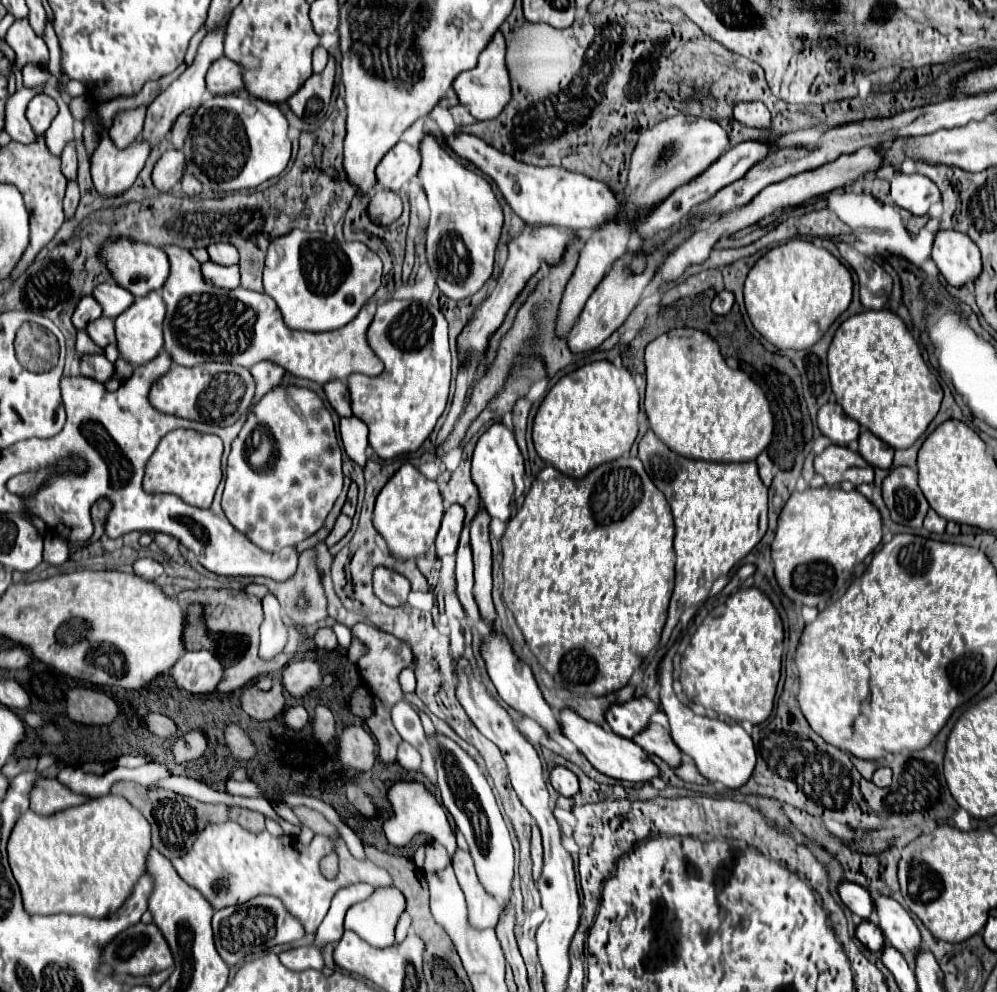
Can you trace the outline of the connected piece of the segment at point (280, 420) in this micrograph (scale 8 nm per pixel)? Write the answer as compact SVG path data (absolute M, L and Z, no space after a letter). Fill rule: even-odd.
M277 387L277 391L269 391L249 413L247 423L243 425L241 433L233 441L227 471L225 471L225 491L223 491L223 511L227 519L239 529L251 543L261 547L267 553L277 553L287 545L297 545L305 541L309 535L319 531L325 523L327 513L331 511L335 499L343 487L343 473L341 473L341 449L335 435L333 419L323 405L321 397L303 387ZM259 431L265 435L265 443L269 443L267 459L263 465L253 465L249 461L249 451L253 451L251 437Z

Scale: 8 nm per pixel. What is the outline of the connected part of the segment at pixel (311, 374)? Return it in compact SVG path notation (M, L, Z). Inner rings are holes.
M165 247L165 253L171 263L171 275L161 289L161 297L167 305L163 321L163 351L169 353L173 363L193 367L215 361L251 369L259 361L267 359L295 377L311 379L321 385L331 377L347 379L351 373L379 375L383 371L383 363L367 345L365 331L371 323L371 315L365 307L339 331L293 331L283 323L277 303L269 295L243 287L231 291L213 287L205 281L201 263L189 251L183 251L181 247Z

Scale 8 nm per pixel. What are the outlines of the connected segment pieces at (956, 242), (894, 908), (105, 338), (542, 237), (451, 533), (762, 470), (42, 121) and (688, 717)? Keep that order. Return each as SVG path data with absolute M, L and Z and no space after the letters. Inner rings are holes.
M941 229L935 237L931 257L937 263L941 275L953 287L975 281L981 271L979 247L961 231Z
M875 897L875 913L879 915L885 941L891 943L909 965L915 965L915 957L921 951L921 933L911 915L889 897Z
M99 317L95 321L91 321L87 325L87 335L93 339L95 345L99 347L107 347L109 343L115 341L115 329L113 329L113 319L107 317Z
M541 227L539 231L531 231L531 229L525 229L523 235L519 235L517 239L513 239L509 243L509 257L507 257L507 263L497 279L497 287L491 291L491 295L481 303L481 307L475 309L473 317L471 317L471 323L463 329L463 333L459 335L457 339L457 347L459 347L459 359L465 359L471 355L471 351L475 353L483 353L487 349L487 339L489 335L503 323L505 319L505 313L509 311L513 299L517 297L517 293L523 289L523 285L527 283L527 279L539 269L541 261L545 263L557 263L561 257L563 257L563 251L565 251L565 245L569 243L569 235L557 231L555 227Z
M453 505L445 511L443 523L441 523L441 529L439 529L439 535L435 541L437 559L455 553L457 543L459 543L459 535L463 529L463 517L465 517L465 513L463 513L463 507L459 507L459 505Z
M765 451L757 457L757 467L759 467L759 477L761 477L761 481L769 487L769 485L771 485L771 477L773 477L773 473L771 473L773 463L771 463L771 459L769 459L769 455L767 455Z
M37 95L27 109L27 119L37 135L43 135L57 115L57 103L49 95Z
M663 657L659 665L659 673L657 673L659 701L661 701L663 713L669 717L671 737L675 745L683 751L683 755L689 755L695 761L699 773L711 783L721 783L731 789L745 785L755 767L755 747L753 747L751 737L745 733L745 729L739 723L725 723L721 719L699 717L689 707L685 707L673 691L671 671L673 671L671 657Z

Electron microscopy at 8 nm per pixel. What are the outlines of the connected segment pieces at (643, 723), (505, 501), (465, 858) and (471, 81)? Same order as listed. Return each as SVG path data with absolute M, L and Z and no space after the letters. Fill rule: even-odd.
M639 697L627 703L609 707L605 713L605 721L613 729L613 733L625 739L633 739L639 731L647 727L653 711L657 711L657 705L647 697Z
M493 423L477 441L475 453L473 453L473 467L471 467L471 475L479 487L479 495L481 501L487 509L487 513L495 519L507 521L513 511L515 511L515 499L523 493L525 483L523 483L523 473L525 473L525 465L523 465L523 455L517 447L515 441L515 433L511 427L507 427L505 423Z
M457 849L453 857L453 869L459 879L459 885L467 897L467 907L469 907L469 925L473 929L489 929L497 927L501 911L499 905L493 903L491 895L483 891L483 885L477 879L473 859L469 853Z
M497 31L493 35L493 39L489 41L489 45L479 53L477 67L473 67L471 71L463 71L453 81L453 89L457 93L459 103L465 105L477 121L495 119L503 111L503 107L511 99L511 85L509 85L509 75L507 75L507 67L505 67L505 39L503 39L501 31Z

